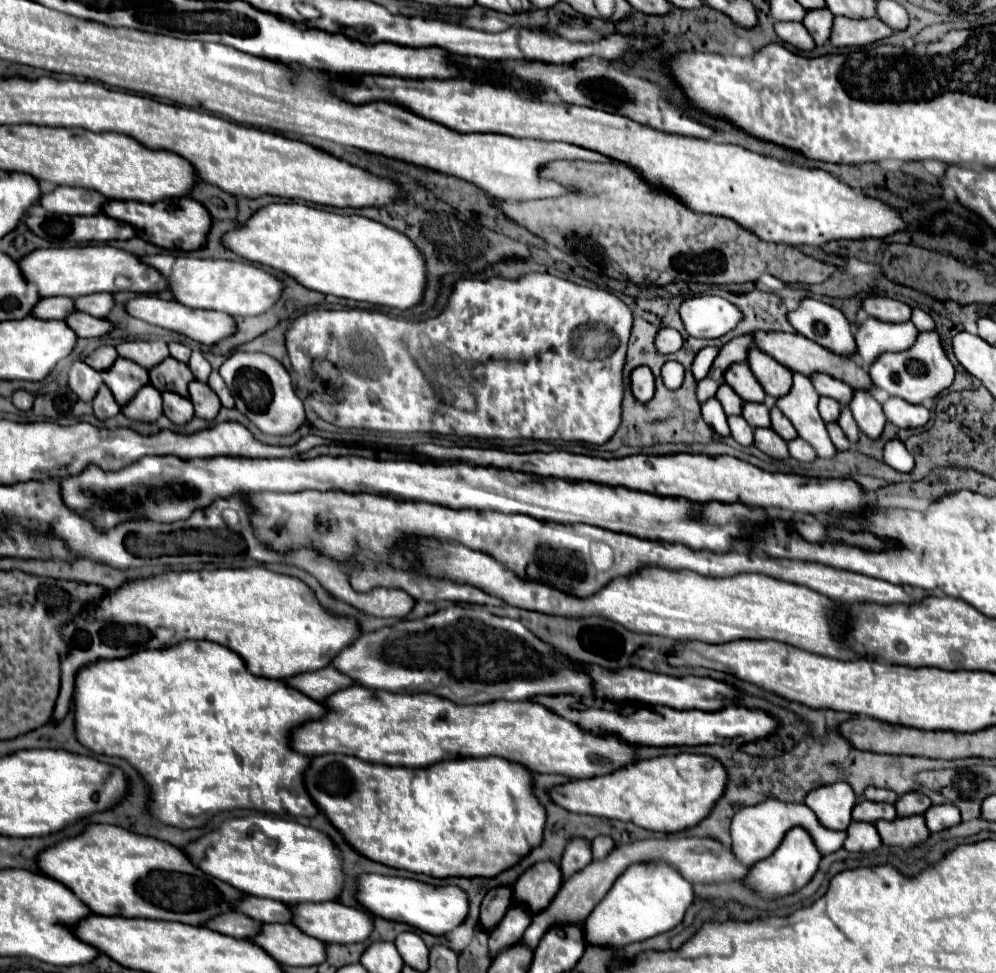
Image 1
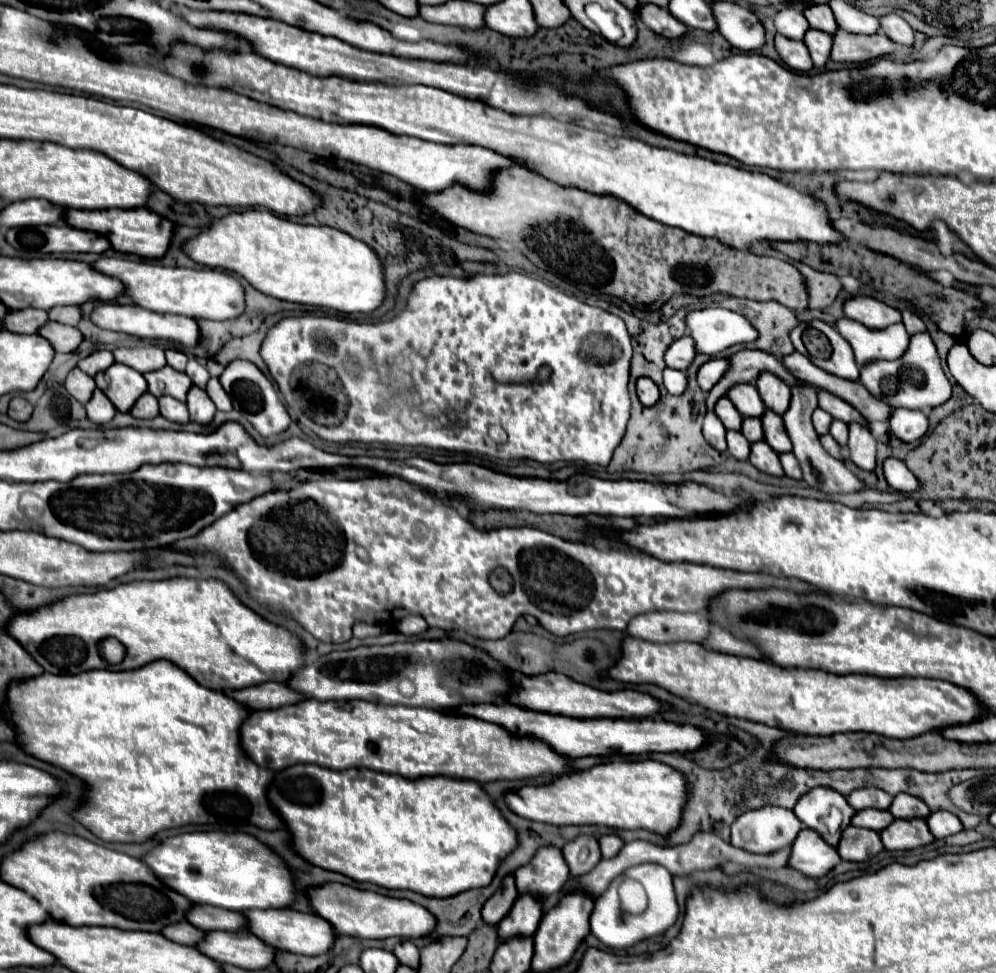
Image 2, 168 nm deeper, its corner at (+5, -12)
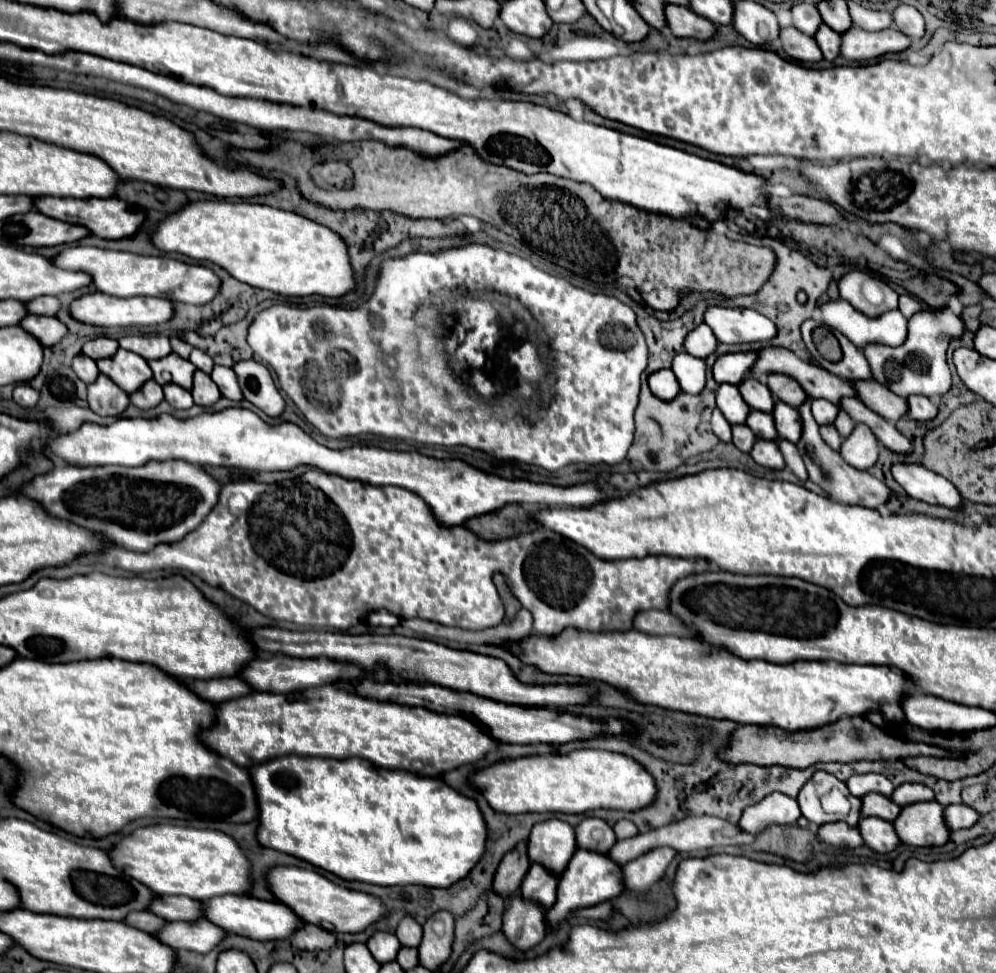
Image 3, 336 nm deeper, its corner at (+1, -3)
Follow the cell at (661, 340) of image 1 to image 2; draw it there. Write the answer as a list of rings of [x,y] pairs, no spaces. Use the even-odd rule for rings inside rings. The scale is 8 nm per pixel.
[[[683,336],[683,338],[679,338],[677,342],[673,342],[669,346],[669,350],[665,352],[665,362],[671,368],[687,370],[691,366],[691,362],[693,362],[695,356],[697,356],[695,342],[691,340],[691,336]]]

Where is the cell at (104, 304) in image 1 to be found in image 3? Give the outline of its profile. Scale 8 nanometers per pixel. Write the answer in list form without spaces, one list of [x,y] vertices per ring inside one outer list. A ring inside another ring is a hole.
[[[37,297],[27,303],[29,311],[35,315],[57,315],[61,309],[61,301],[57,297]]]

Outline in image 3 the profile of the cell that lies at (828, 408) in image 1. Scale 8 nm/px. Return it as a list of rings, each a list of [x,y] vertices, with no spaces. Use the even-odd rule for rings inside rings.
[[[813,399],[813,417],[819,425],[831,425],[835,421],[835,415],[839,413],[839,407],[827,399]]]

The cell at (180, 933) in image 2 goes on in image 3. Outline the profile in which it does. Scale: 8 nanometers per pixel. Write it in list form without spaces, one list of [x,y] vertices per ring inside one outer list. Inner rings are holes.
[[[147,911],[147,913],[139,913],[139,915],[127,915],[125,919],[127,923],[131,923],[133,927],[139,927],[143,931],[151,931],[151,935],[157,935],[169,921],[165,921],[163,917]]]

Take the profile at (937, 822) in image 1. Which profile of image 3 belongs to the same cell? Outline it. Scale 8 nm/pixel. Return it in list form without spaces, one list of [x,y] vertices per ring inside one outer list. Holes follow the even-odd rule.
[[[947,805],[945,807],[945,825],[947,829],[967,829],[979,819],[979,813],[967,805]]]

